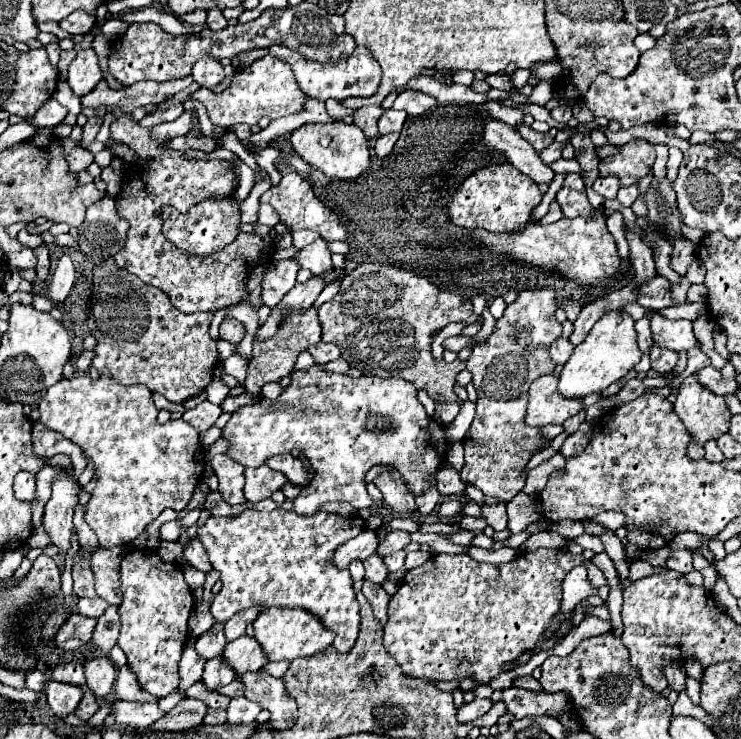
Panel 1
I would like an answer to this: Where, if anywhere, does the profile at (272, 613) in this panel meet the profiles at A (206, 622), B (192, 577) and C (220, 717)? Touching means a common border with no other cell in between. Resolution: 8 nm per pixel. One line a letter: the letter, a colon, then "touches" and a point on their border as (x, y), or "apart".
A: apart
B: apart
C: apart

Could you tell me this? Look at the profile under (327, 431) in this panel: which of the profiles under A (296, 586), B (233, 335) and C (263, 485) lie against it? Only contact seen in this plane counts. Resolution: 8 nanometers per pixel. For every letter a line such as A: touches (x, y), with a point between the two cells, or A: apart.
A: touches (305, 515)
B: apart
C: touches (254, 467)

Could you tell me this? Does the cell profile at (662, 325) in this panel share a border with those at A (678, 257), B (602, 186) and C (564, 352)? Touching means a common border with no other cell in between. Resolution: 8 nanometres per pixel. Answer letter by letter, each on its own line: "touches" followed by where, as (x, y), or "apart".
A: apart
B: apart
C: apart

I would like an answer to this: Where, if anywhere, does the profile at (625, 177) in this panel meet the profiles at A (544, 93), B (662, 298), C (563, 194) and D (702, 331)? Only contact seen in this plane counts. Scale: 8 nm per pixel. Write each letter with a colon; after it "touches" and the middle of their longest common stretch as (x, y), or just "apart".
A: apart
B: apart
C: apart
D: apart

